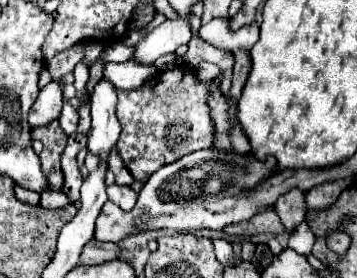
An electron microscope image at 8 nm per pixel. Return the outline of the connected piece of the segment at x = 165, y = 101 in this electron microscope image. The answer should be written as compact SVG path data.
M179 62L175 68L171 70L163 70L157 72L157 76L153 76L149 82L145 82L141 88L137 90L119 90L119 102L117 102L117 118L123 126L121 138L119 138L119 154L125 162L125 166L131 170L131 174L135 176L135 180L139 182L147 182L149 176L159 170L163 164L175 162L191 152L203 150L213 146L215 142L215 124L211 118L211 110L209 110L209 96L211 96L211 88L221 84L221 74L209 82L203 82L197 78L195 70L191 66L187 66L185 62Z

